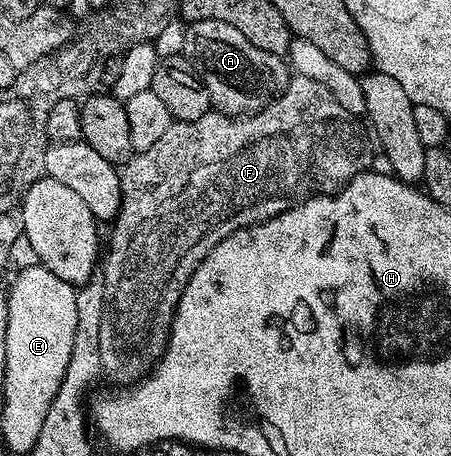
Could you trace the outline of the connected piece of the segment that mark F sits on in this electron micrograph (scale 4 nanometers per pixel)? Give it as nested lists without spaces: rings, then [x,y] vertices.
[[[294,74],[289,84],[285,86],[285,90],[276,96],[272,103],[267,104],[258,115],[230,117],[220,113],[210,113],[190,123],[170,122],[167,133],[163,133],[163,137],[159,137],[159,141],[155,141],[151,149],[136,152],[129,162],[120,168],[121,206],[111,223],[113,236],[109,239],[109,256],[106,259],[104,256],[103,259],[105,288],[103,289],[102,324],[99,325],[99,361],[104,378],[109,378],[113,383],[129,383],[125,385],[133,385],[146,378],[151,365],[160,360],[169,345],[169,330],[173,327],[173,318],[179,301],[183,297],[183,289],[187,289],[195,269],[199,269],[207,253],[211,253],[211,249],[215,249],[219,241],[223,241],[240,227],[253,227],[256,223],[267,221],[291,209],[296,203],[313,198],[314,195],[332,197],[341,192],[358,173],[370,166],[369,143],[365,140],[365,135],[357,123],[360,122],[351,113],[347,113],[347,109],[343,109],[339,101],[335,101],[335,97],[331,97],[331,93],[326,87],[319,85],[319,81],[311,81],[311,77]]]

